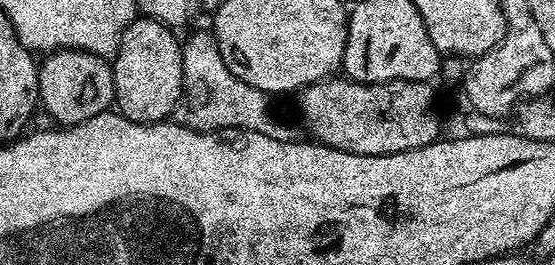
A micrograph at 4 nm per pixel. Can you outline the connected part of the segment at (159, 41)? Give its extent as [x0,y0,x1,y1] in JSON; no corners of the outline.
[111,18,183,124]

